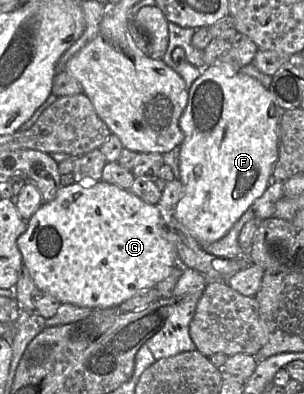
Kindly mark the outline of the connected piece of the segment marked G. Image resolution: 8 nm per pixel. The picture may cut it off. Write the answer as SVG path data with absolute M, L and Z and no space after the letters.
M105 181L75 182L61 186L52 201L40 206L27 221L25 232L17 238L17 246L37 289L61 303L94 309L116 307L140 292L155 288L178 262L174 245L165 237L164 213L158 205L148 204L130 190Z

